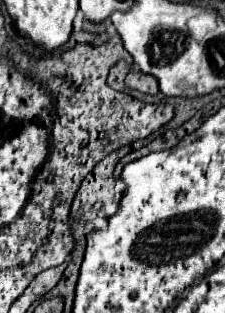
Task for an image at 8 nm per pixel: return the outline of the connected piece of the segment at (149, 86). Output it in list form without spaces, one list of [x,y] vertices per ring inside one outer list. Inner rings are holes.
[[[131,65],[131,69],[129,69],[129,73],[127,73],[127,77],[125,77],[125,85],[127,85],[129,89],[137,89],[137,91],[149,93],[149,95],[159,93],[159,85],[157,85],[155,77],[141,73],[135,65]]]

